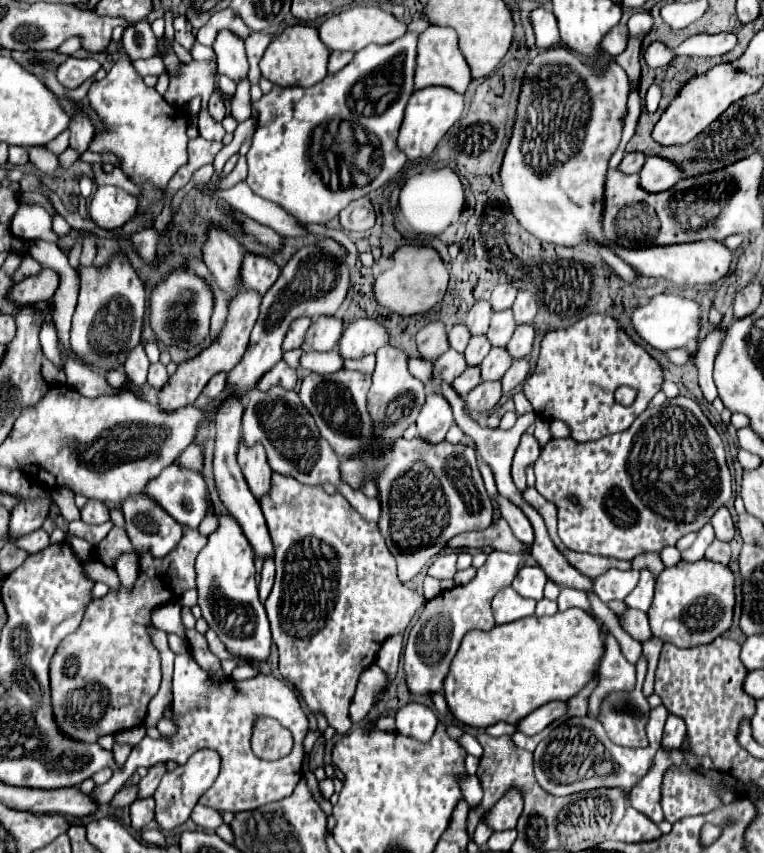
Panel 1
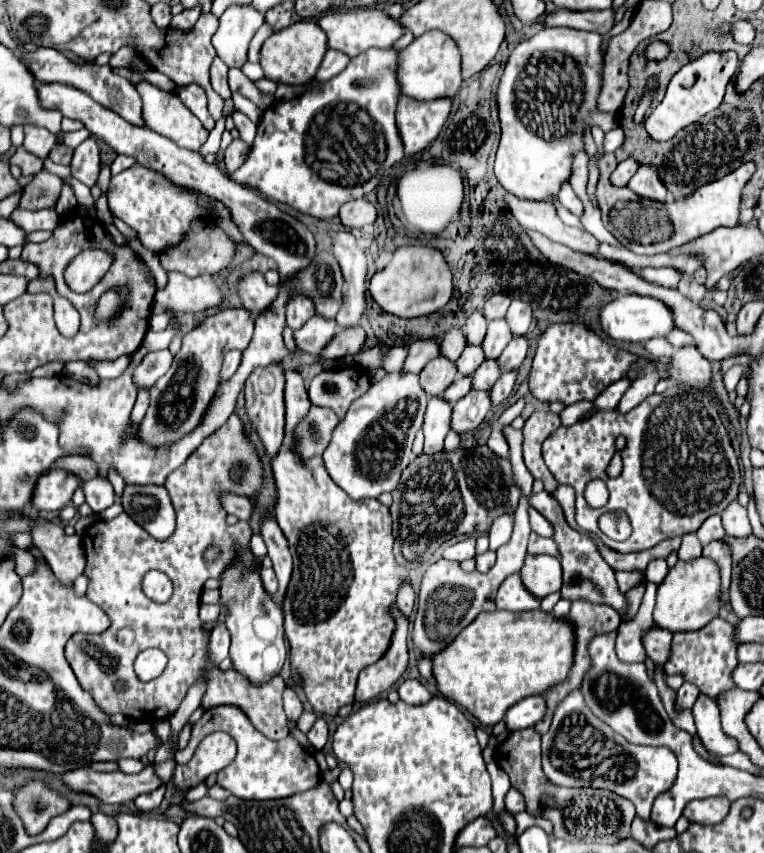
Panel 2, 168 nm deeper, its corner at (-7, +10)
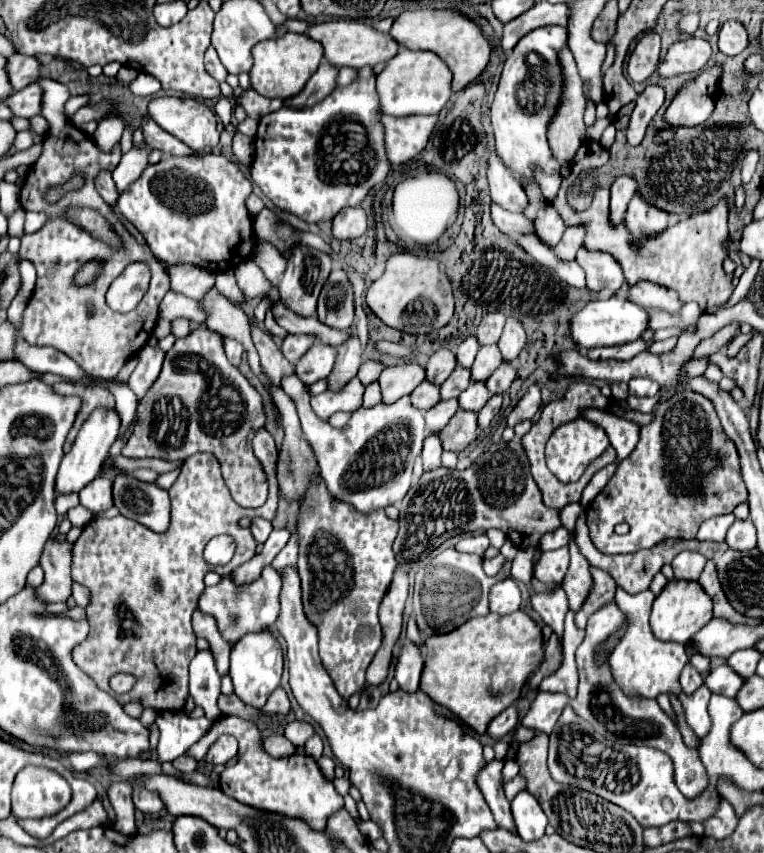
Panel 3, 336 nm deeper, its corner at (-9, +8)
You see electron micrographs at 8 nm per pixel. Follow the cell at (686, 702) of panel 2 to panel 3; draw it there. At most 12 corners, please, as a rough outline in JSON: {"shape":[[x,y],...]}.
{"shape":[[690,664],[680,674],[684,692],[694,692],[704,678]]}

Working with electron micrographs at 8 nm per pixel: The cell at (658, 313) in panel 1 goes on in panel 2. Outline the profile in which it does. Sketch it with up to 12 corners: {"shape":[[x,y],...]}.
{"shape":[[616,298],[600,312],[610,338],[646,342],[676,328],[662,300]]}

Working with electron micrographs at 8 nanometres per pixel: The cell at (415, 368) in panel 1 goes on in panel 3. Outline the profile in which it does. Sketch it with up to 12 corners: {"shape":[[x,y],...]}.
{"shape":[[364,362],[358,380],[364,386],[378,380],[380,362]]}

